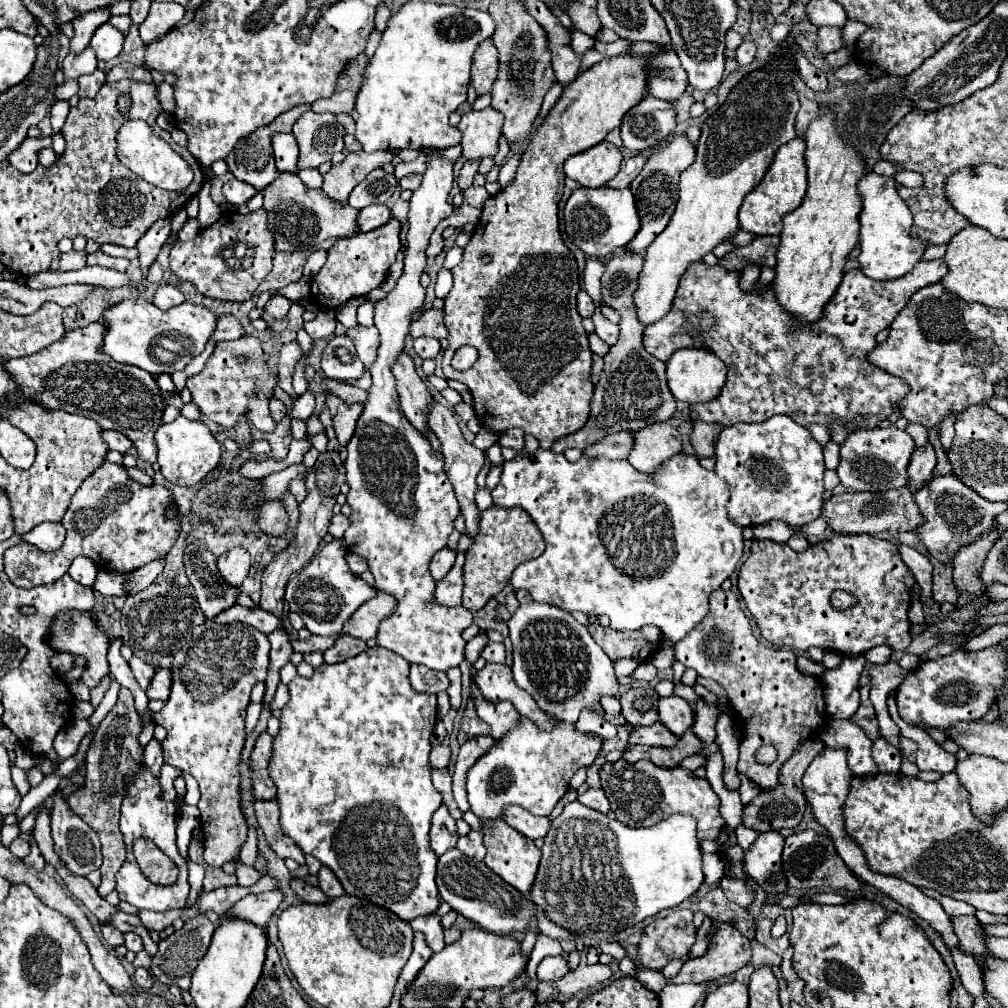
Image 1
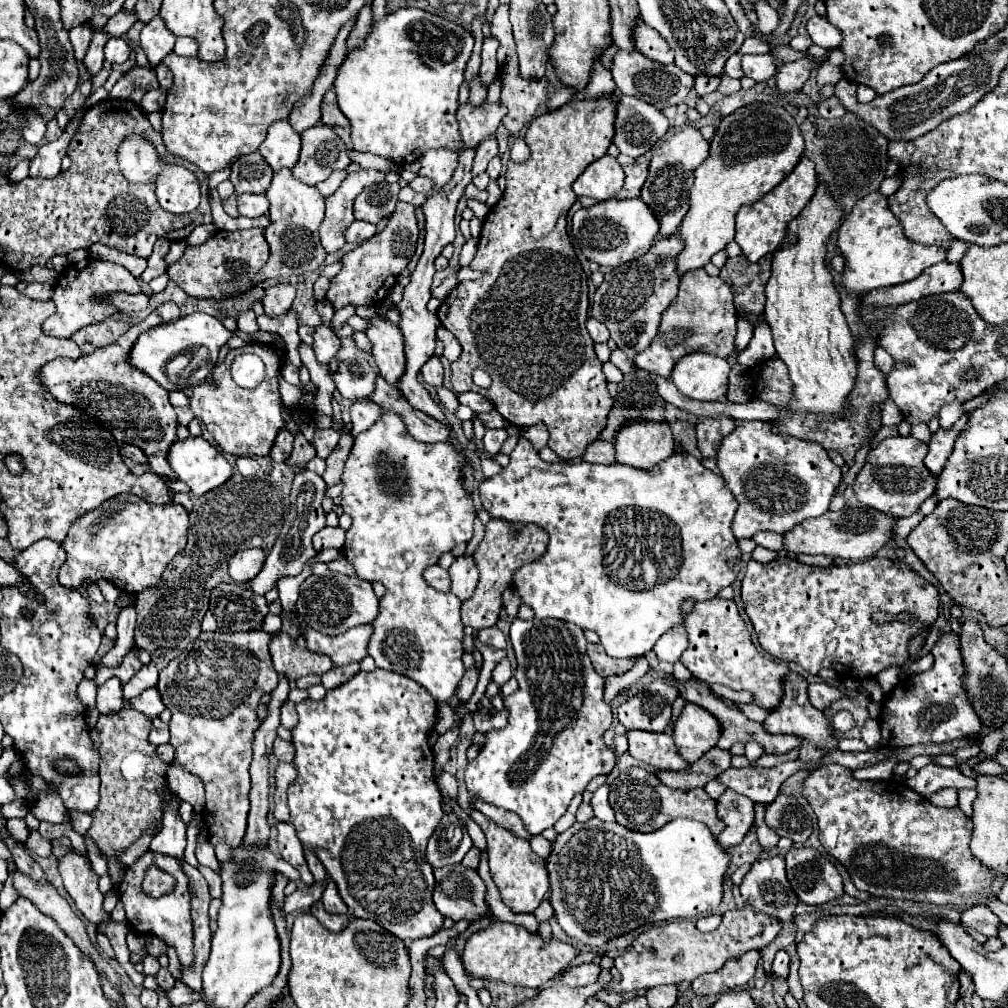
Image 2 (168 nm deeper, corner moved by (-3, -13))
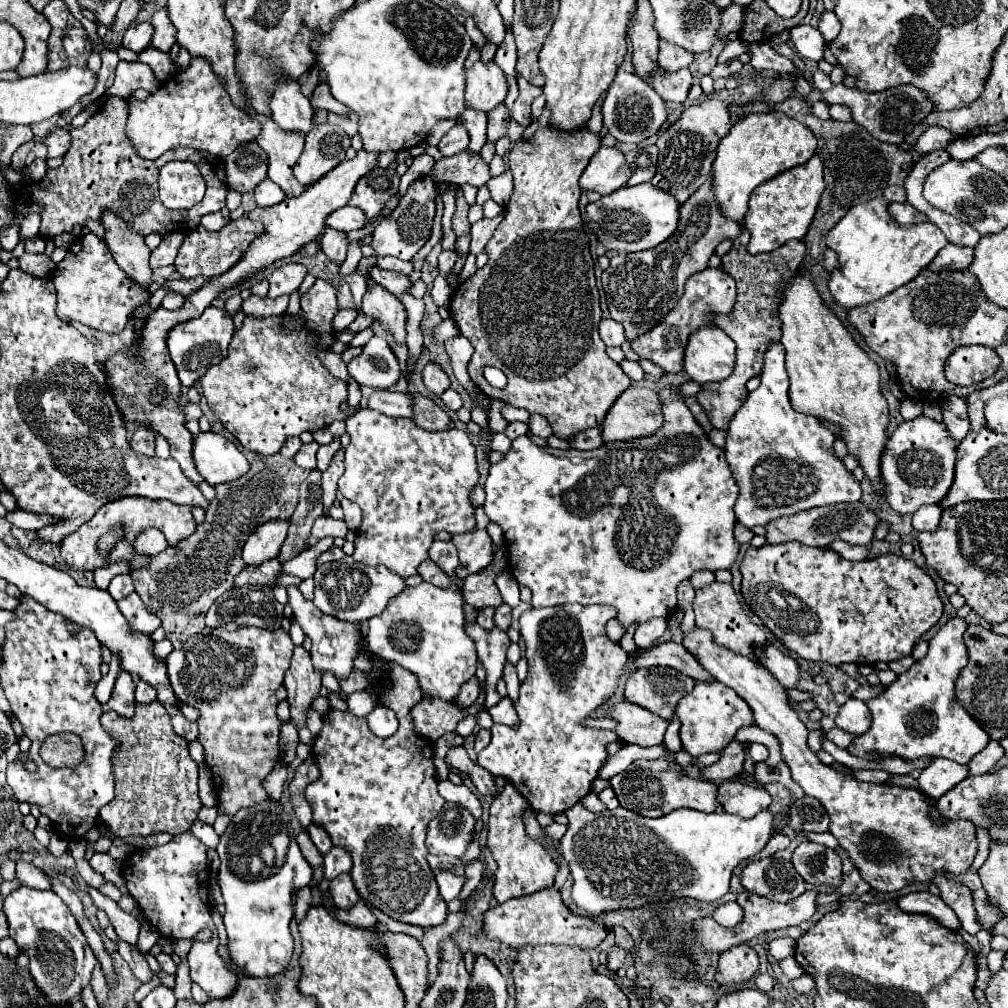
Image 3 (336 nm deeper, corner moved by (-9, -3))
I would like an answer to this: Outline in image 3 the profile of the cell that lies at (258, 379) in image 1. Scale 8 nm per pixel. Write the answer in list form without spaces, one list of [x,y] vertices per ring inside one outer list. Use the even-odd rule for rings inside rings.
[[[318,278],[314,286],[302,294],[300,298],[300,314],[282,314],[282,316],[268,316],[268,318],[254,318],[246,316],[242,328],[234,334],[228,358],[220,364],[208,368],[204,378],[200,380],[202,394],[214,412],[214,416],[224,424],[228,432],[232,432],[246,450],[258,452],[262,456],[276,454],[286,438],[300,436],[302,432],[316,432],[328,428],[334,420],[348,420],[358,408],[348,404],[348,384],[340,378],[334,378],[318,360],[318,352],[330,350],[336,334],[332,328],[332,318],[338,312],[336,290],[330,282]],[[346,402],[346,412],[340,410],[340,404]]]

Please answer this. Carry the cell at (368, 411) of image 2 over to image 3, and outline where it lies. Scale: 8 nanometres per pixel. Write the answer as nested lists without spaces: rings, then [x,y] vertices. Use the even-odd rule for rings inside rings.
[[[378,390],[370,396],[370,408],[378,410],[386,416],[400,416],[400,418],[414,418],[414,402],[408,394],[398,394],[390,390]]]

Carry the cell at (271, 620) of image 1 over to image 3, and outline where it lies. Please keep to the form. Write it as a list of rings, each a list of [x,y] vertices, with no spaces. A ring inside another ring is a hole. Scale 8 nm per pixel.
[[[302,646],[294,648],[292,664],[286,672],[284,686],[288,690],[292,724],[296,726],[296,730],[306,726],[306,712],[310,710],[314,698],[320,694],[320,686],[322,686],[320,678],[322,678],[320,672],[312,668],[310,654]]]

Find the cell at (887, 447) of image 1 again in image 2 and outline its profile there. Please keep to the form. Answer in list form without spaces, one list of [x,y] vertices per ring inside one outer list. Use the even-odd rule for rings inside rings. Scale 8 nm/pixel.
[[[894,436],[882,440],[876,448],[868,452],[862,470],[856,474],[856,480],[852,484],[856,498],[862,504],[886,512],[894,518],[914,514],[936,488],[936,478],[930,476],[926,466],[922,466],[922,458],[926,456],[926,452],[928,446],[912,436]]]

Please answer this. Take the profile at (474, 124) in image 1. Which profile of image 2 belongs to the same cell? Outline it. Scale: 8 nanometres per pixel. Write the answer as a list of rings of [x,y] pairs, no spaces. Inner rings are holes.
[[[466,102],[464,106],[460,106],[456,116],[460,122],[460,134],[464,138],[464,144],[468,148],[478,148],[482,140],[496,134],[502,118],[506,116],[506,108],[500,102],[482,104],[478,108],[472,108]]]

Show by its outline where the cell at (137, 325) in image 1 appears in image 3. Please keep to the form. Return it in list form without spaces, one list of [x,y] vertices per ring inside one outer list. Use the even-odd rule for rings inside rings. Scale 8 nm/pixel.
[[[208,306],[200,318],[188,320],[184,324],[178,324],[178,328],[172,328],[172,334],[168,334],[168,350],[178,370],[182,386],[190,388],[196,380],[200,380],[206,374],[210,366],[222,362],[228,356],[228,344],[232,336],[234,336],[232,316],[216,306]]]

